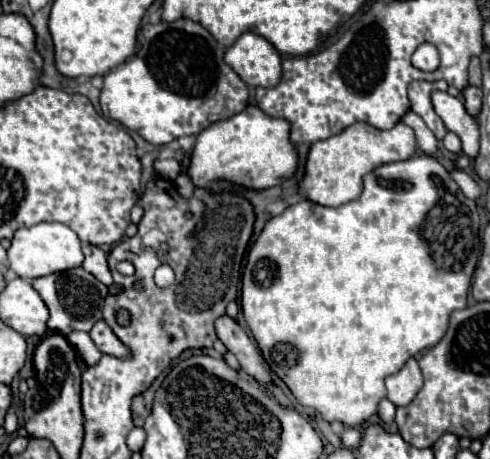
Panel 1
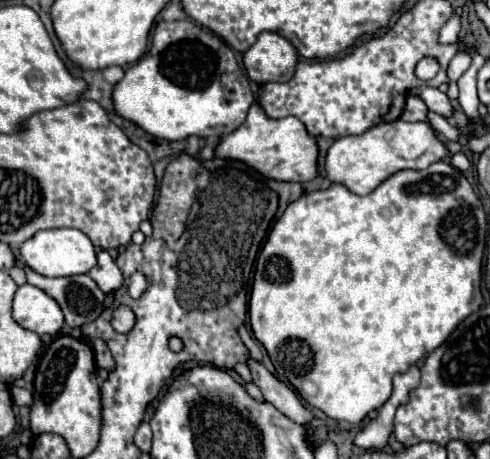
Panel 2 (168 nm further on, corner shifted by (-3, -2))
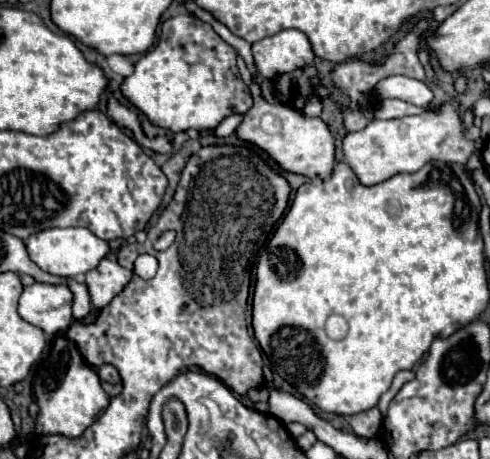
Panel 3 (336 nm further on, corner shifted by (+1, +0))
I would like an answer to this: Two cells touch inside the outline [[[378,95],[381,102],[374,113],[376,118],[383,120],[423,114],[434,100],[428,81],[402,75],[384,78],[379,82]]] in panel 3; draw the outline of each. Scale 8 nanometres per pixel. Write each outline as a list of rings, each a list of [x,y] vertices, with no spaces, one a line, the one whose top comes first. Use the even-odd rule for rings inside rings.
[[[402,75],[384,78],[379,82],[378,95],[381,99],[400,99],[423,108],[428,108],[434,100],[428,81]]]
[[[381,99],[380,106],[375,108],[374,113],[376,118],[388,120],[409,115],[420,115],[427,112],[427,109],[400,99]]]

